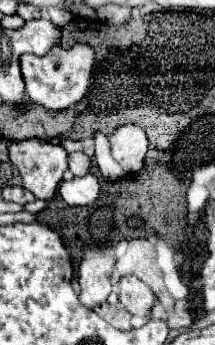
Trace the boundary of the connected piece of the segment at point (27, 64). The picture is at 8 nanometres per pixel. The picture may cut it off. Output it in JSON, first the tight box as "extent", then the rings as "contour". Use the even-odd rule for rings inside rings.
{"extent":[21,43,95,109],"contour":[[[77,43],[71,49],[55,45],[55,51],[43,57],[27,53],[21,57],[21,73],[27,85],[27,97],[31,97],[31,103],[43,105],[45,109],[67,109],[85,97],[91,85],[93,65],[95,51],[87,43]]]}

